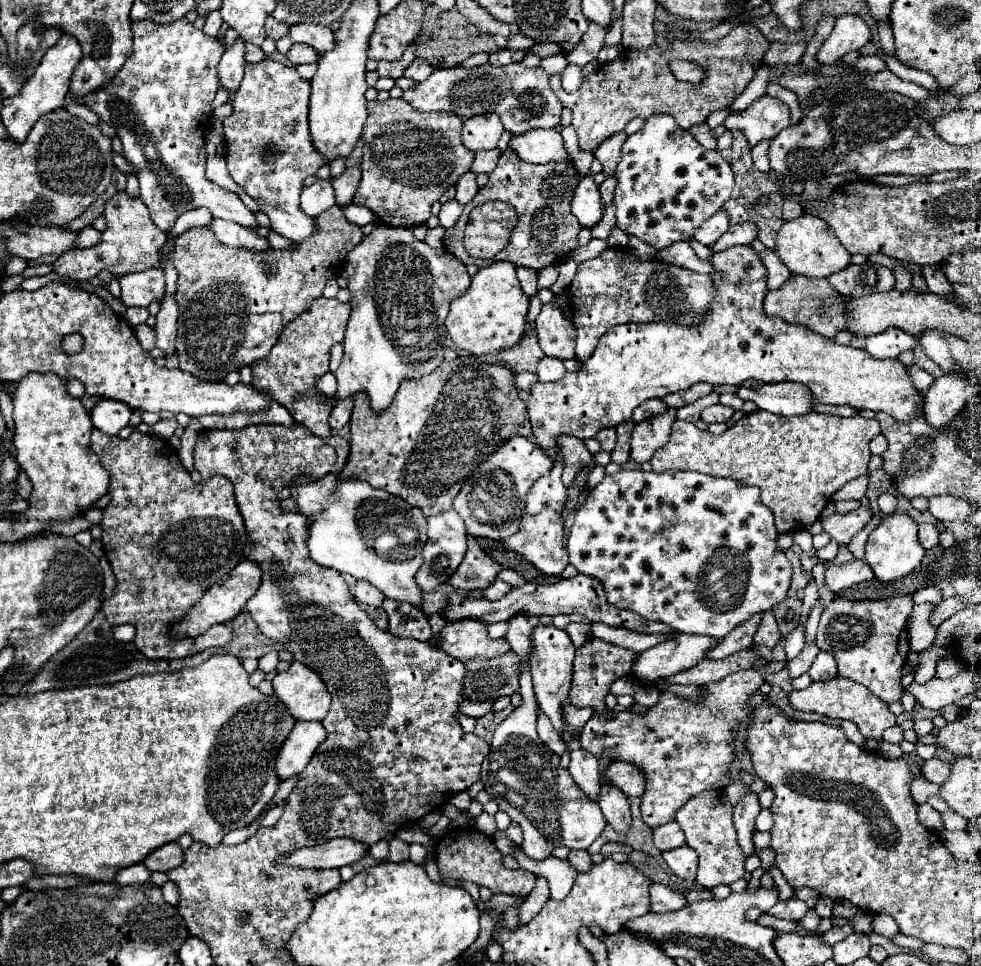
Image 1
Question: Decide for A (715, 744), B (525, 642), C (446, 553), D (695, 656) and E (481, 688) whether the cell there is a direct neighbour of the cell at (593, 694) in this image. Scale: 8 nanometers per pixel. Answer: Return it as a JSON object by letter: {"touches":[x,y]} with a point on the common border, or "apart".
{"A":{"touches":[600,715]},"B":"apart","C":"apart","D":{"touches":[633,664]},"E":"apart"}

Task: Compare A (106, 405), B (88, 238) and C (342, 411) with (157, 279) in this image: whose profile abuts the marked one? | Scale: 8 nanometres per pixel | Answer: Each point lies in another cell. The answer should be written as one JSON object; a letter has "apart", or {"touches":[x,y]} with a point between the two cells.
{"A":"apart","B":"apart","C":"apart"}

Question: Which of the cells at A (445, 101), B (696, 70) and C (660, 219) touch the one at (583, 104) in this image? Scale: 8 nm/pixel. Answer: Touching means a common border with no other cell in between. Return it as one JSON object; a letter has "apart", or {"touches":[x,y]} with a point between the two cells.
{"A":{"touches":[554,92]},"B":{"touches":[688,60]},"C":{"touches":[671,117]}}

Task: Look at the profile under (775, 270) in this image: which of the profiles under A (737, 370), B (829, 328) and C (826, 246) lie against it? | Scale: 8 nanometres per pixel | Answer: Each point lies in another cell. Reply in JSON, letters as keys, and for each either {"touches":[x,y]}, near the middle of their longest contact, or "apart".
{"A":{"touches":[762,266]},"B":{"touches":[780,286]},"C":{"touches":[782,261]}}

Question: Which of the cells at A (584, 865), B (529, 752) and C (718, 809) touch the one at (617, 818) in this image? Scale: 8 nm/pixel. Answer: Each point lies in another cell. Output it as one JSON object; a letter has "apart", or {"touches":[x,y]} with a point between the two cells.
{"A":"apart","B":{"touches":[602,813]},"C":"apart"}

